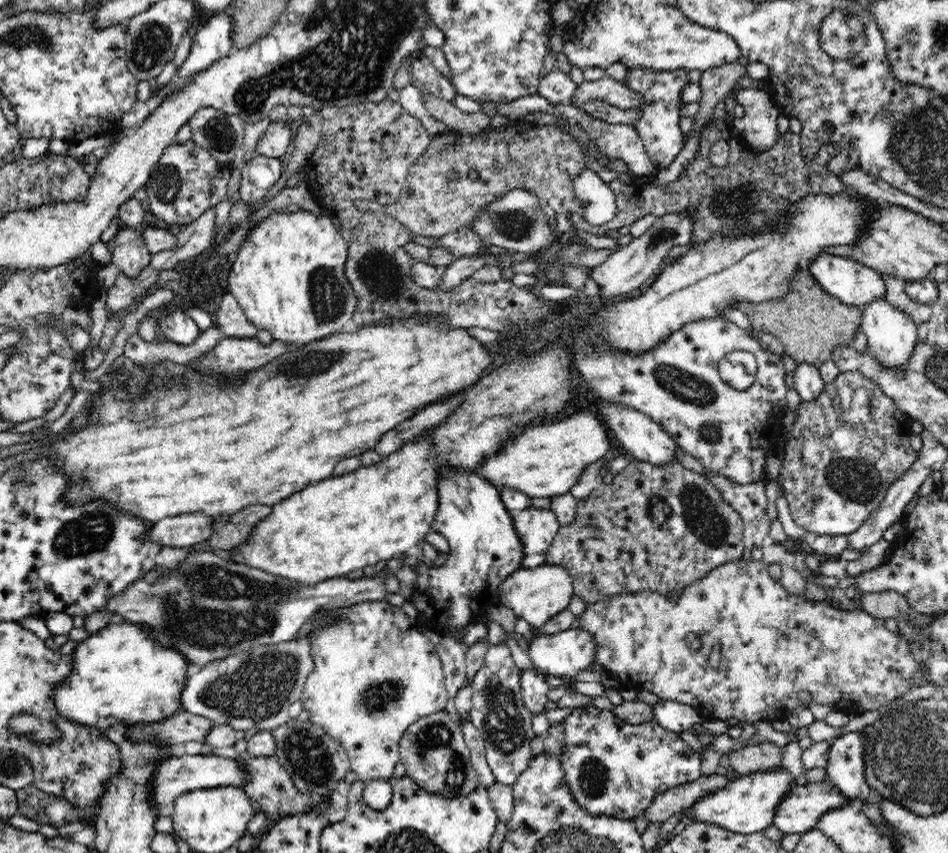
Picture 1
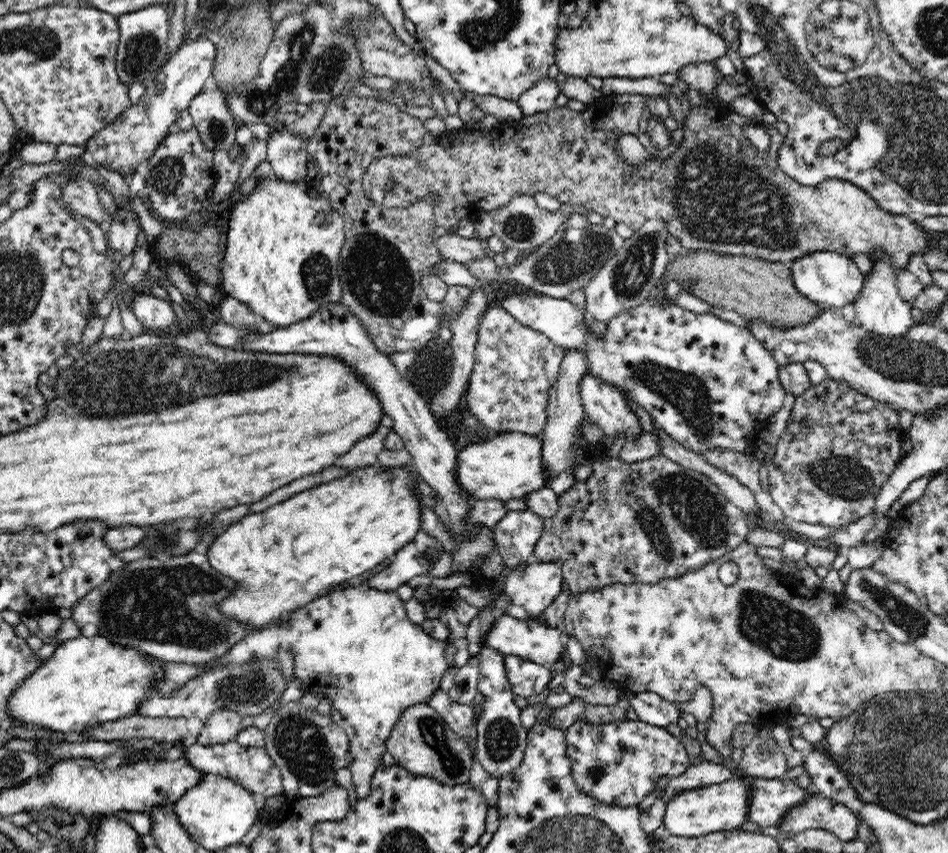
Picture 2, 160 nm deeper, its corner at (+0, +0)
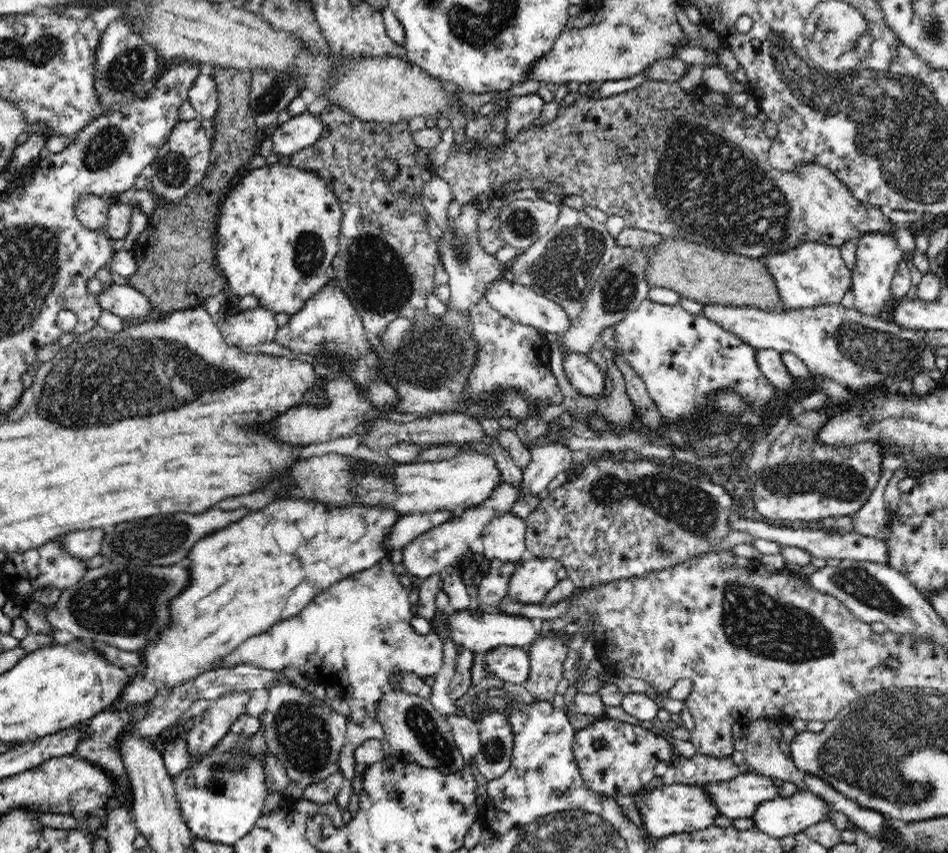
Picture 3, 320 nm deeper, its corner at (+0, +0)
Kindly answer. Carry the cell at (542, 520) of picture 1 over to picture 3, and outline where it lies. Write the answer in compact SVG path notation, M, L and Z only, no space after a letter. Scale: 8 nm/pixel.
M511 512L504 516L494 517L482 530L483 553L488 560L498 558L502 562L520 562L520 557L525 545L526 521L524 518L518 518Z

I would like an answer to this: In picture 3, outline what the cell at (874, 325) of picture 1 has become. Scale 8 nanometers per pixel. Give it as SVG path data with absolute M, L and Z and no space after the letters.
M866 233L856 242L856 260L851 269L854 308L874 319L889 320L896 298L892 295L892 281L903 251L896 239L888 234Z

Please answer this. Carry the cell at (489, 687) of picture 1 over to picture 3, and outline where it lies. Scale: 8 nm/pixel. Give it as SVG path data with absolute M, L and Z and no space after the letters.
M501 712L486 713L480 720L481 749L474 758L478 772L488 781L506 774L514 746L511 726Z

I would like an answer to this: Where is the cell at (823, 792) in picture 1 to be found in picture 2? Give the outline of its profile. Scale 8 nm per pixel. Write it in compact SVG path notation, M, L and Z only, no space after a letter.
M750 777L753 792L749 802L749 820L764 826L778 826L790 809L808 801L814 793L801 788L789 778L767 779Z

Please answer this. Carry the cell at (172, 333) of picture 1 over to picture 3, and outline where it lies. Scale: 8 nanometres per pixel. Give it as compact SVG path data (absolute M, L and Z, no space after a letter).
M112 284L104 287L102 294L98 296L101 310L112 312L125 321L135 318L144 318L150 314L151 308L148 298L129 285Z

